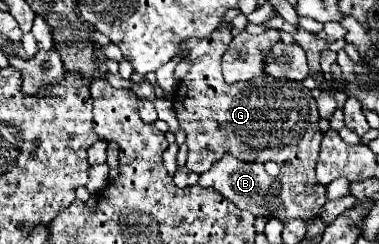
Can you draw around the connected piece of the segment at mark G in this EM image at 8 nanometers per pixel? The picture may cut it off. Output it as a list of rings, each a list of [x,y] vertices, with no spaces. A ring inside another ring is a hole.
[[[225,21],[205,39],[189,39],[179,47],[179,53],[187,51],[183,61],[189,63],[189,73],[173,93],[173,109],[187,135],[189,151],[185,167],[201,175],[223,155],[233,155],[249,163],[275,161],[281,169],[277,175],[277,201],[283,215],[275,213],[273,219],[281,223],[309,219],[317,215],[327,201],[327,187],[315,179],[315,163],[323,139],[317,101],[303,83],[273,79],[271,75],[227,85],[221,75],[221,57],[232,39],[231,25]]]

